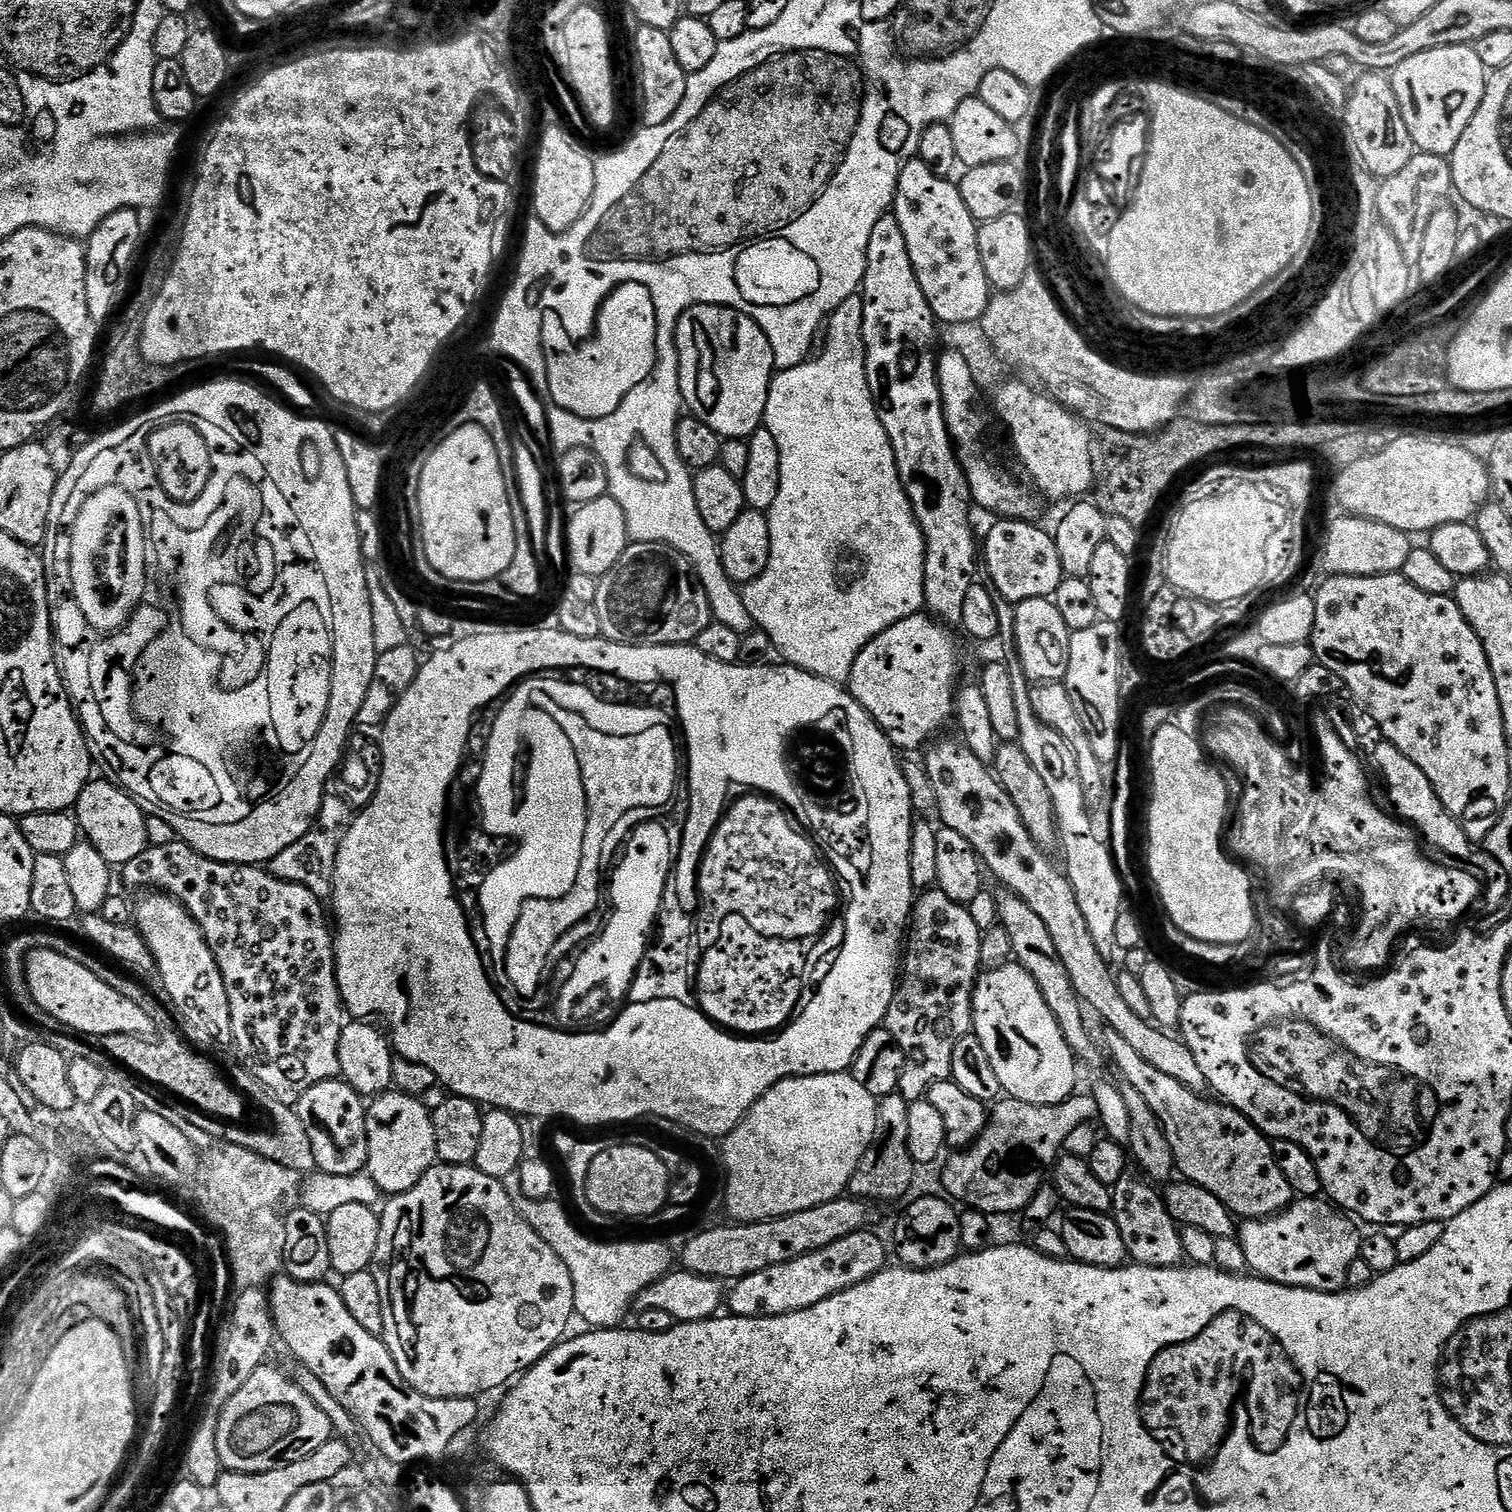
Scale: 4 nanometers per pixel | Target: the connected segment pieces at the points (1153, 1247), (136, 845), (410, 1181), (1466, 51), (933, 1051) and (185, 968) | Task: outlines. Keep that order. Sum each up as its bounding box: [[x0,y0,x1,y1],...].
[[1111,1170,1185,1268],[74,779,150,866],[366,1092,437,1197],[1390,44,1489,157],[883,886,981,1100],[134,893,233,1052]]

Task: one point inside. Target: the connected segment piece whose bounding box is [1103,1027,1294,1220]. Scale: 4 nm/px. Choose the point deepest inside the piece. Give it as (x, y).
(1216, 1147)

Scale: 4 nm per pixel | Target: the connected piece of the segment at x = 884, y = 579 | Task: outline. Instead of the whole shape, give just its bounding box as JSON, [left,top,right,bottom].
[740,294,926,685]

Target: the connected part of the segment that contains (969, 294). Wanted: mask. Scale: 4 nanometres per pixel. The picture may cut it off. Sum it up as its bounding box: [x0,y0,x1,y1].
[894,158,990,326]

